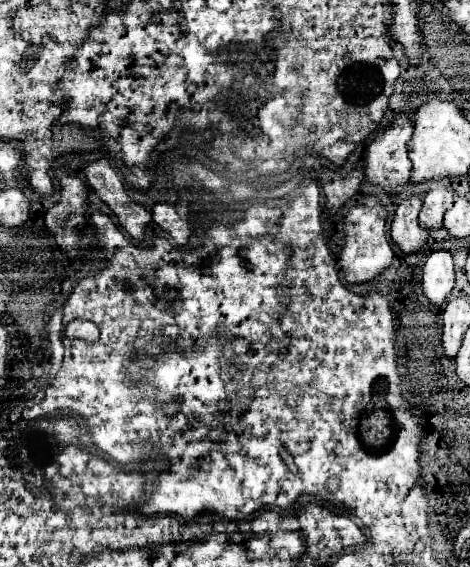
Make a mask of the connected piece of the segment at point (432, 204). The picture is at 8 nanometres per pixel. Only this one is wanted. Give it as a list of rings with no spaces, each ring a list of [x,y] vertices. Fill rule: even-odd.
[[[438,184],[434,190],[430,190],[420,210],[420,224],[424,228],[440,228],[444,212],[452,206],[452,198],[454,198],[454,192],[446,184]]]

